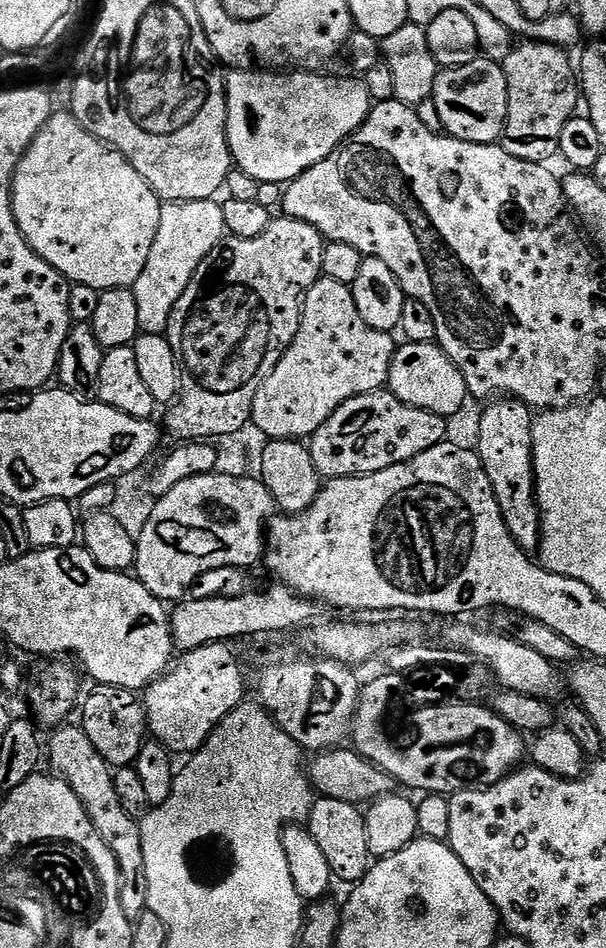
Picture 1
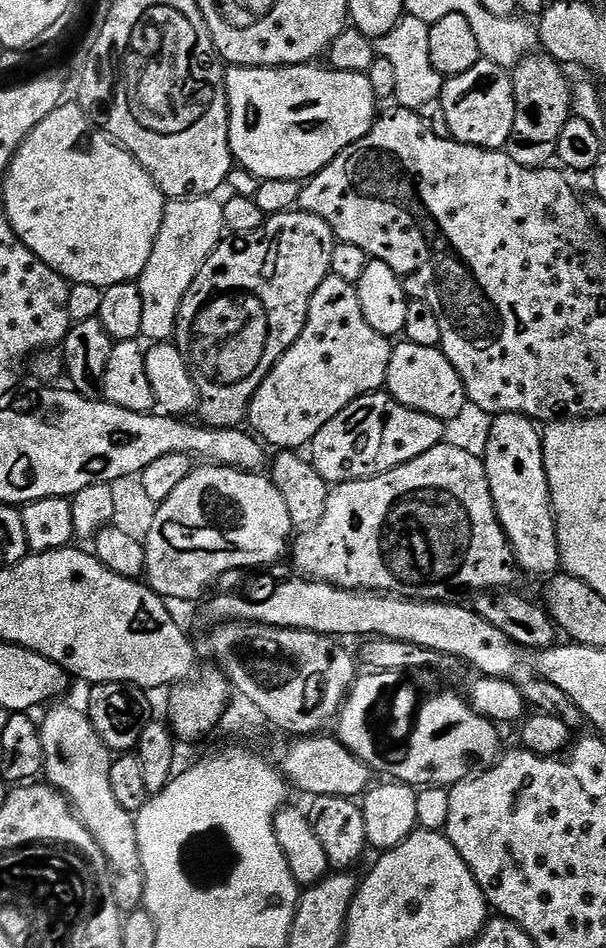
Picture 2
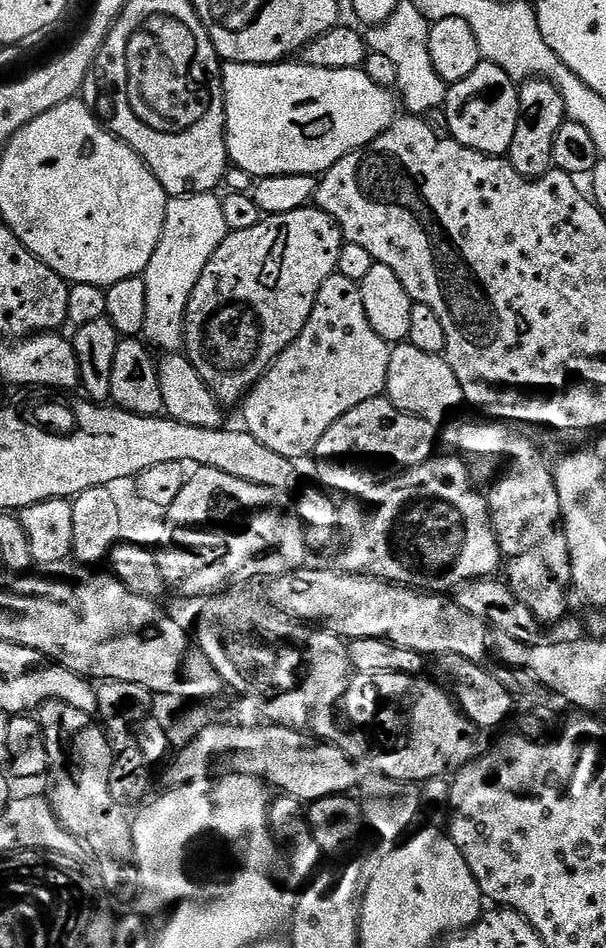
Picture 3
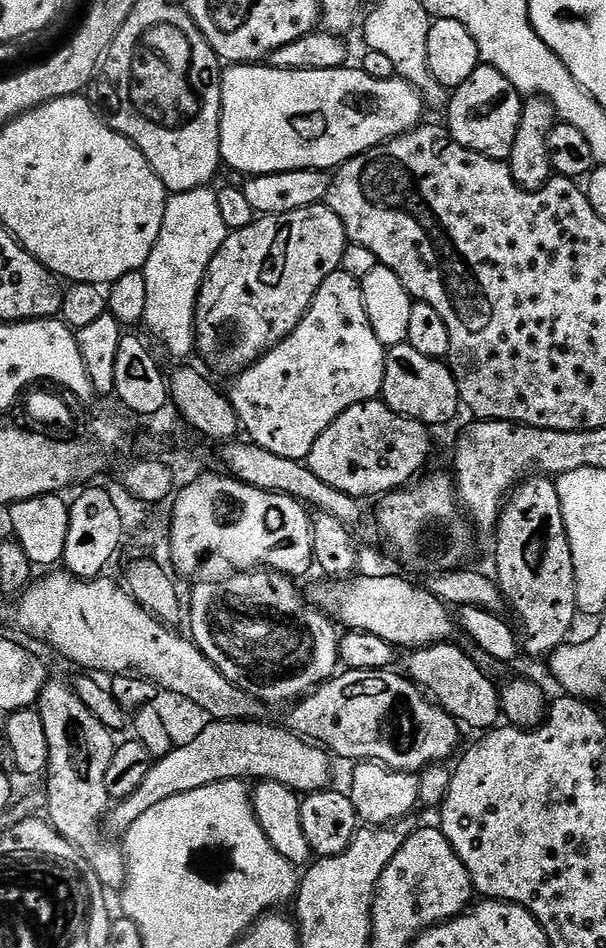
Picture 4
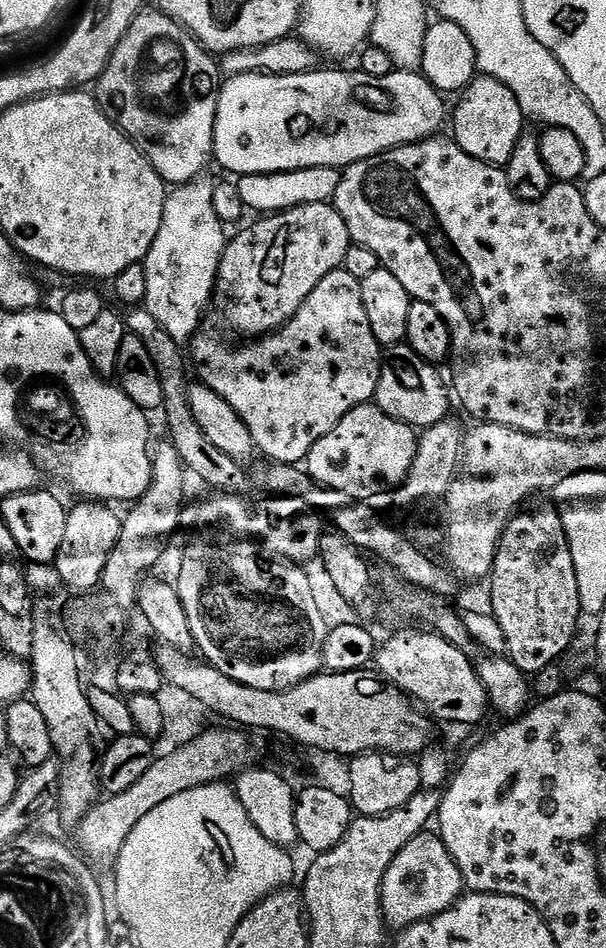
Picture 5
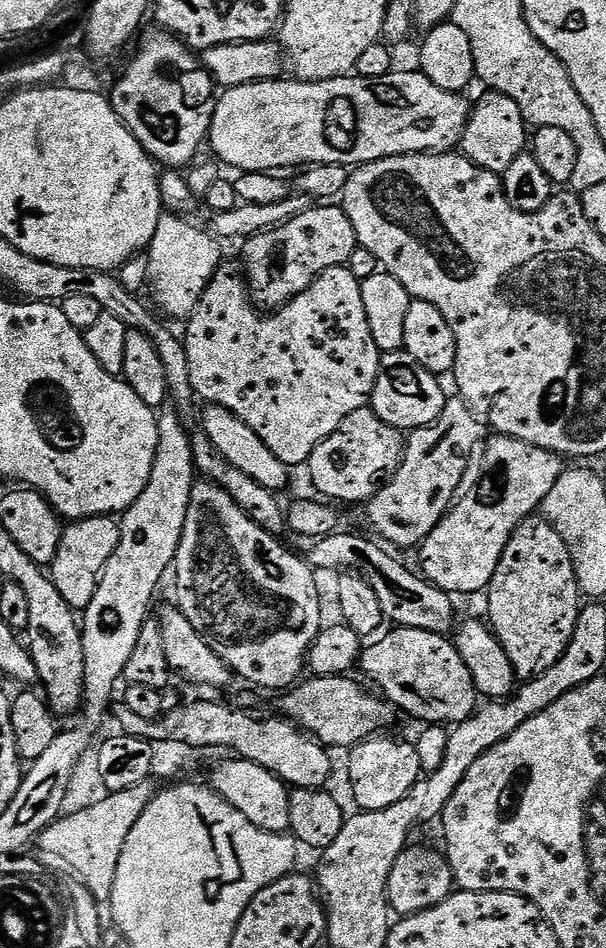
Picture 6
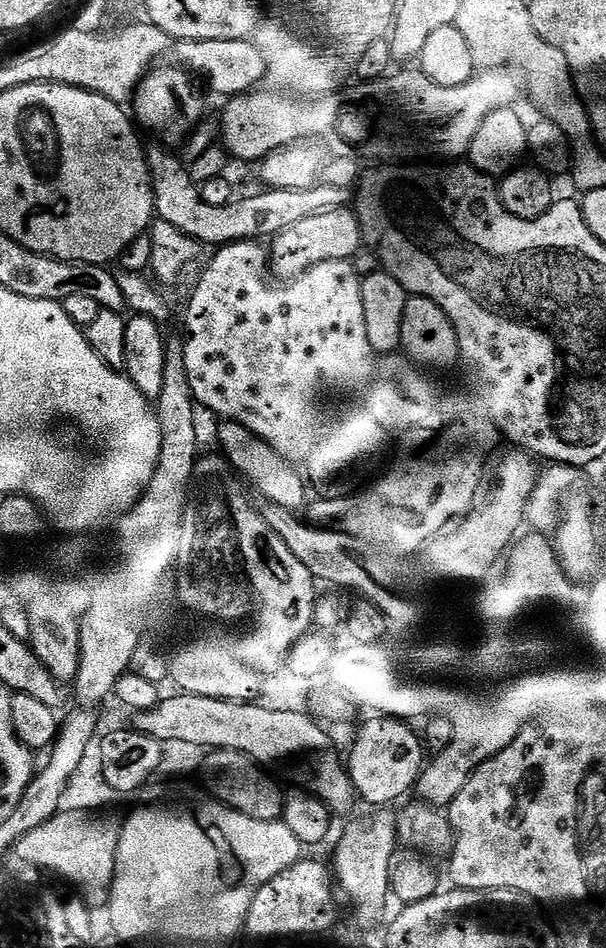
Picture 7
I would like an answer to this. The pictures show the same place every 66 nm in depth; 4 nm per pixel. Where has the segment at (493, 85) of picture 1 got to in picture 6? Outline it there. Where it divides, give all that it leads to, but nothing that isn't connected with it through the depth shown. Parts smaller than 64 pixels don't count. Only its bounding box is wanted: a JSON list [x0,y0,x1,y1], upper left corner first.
[459,90,530,174]

